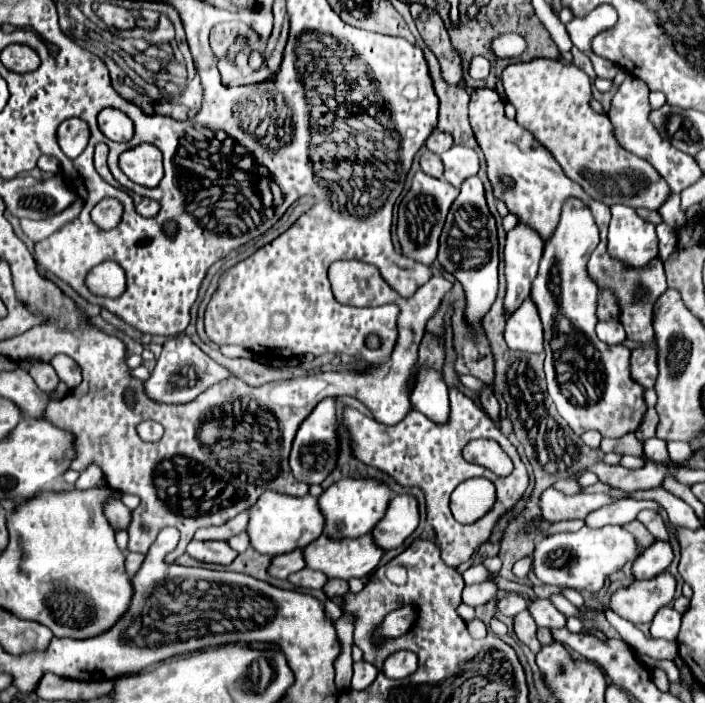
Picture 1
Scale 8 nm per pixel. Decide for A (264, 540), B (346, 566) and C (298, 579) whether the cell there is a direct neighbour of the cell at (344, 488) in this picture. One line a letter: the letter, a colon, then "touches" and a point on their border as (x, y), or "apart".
A: touches (321, 513)
B: touches (346, 536)
C: apart

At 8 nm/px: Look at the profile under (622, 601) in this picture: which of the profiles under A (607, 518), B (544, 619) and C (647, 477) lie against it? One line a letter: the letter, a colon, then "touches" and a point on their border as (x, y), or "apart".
A: apart
B: apart
C: apart

